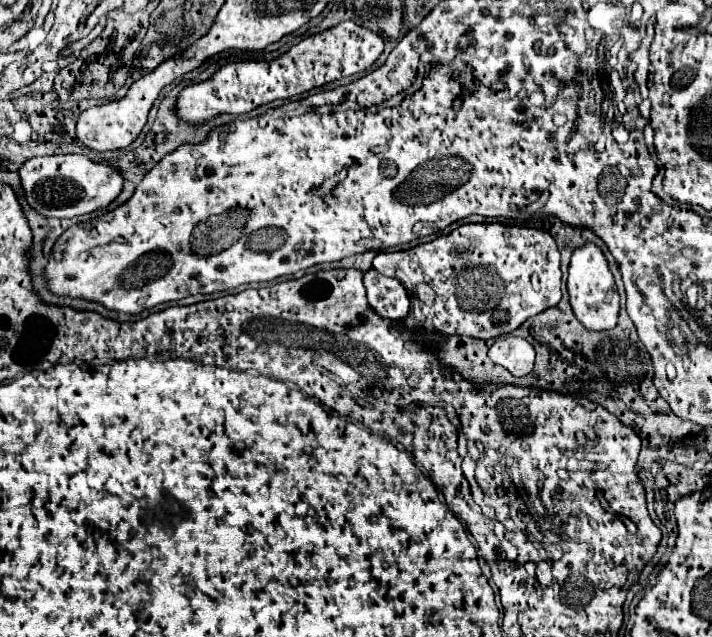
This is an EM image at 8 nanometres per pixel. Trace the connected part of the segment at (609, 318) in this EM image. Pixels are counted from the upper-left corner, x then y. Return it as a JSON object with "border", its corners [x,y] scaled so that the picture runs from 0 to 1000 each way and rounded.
{"border":[[[822,380],[805,396],[802,418],[799,418],[799,436],[796,436],[796,455],[802,465],[802,484],[824,518],[855,518],[867,509],[869,458],[864,449],[864,436],[855,424],[853,405],[838,383]]]}

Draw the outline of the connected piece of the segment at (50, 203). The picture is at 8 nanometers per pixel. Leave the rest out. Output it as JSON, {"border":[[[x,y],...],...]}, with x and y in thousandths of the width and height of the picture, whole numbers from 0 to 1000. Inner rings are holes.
{"border":[[[114,242],[44,248],[29,261],[29,289],[35,295],[38,317],[66,342],[105,342],[150,327],[170,305],[173,286],[170,267],[136,257]]]}

